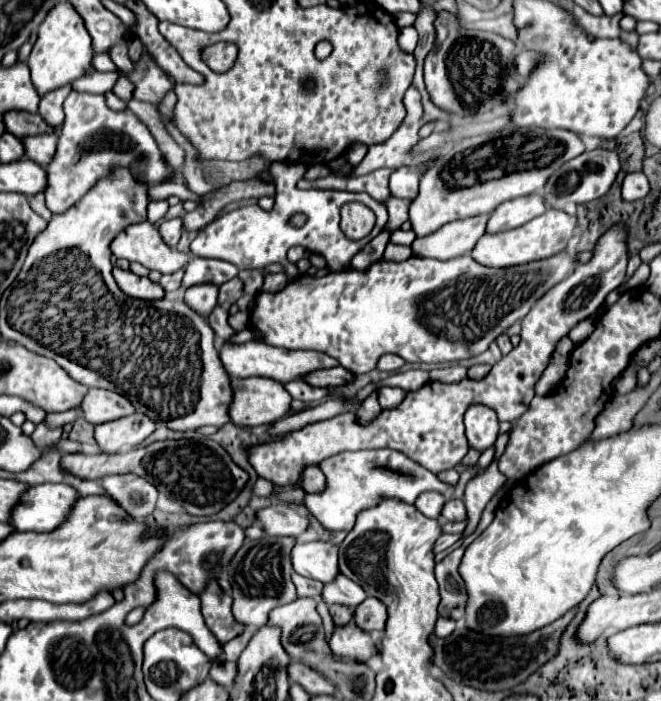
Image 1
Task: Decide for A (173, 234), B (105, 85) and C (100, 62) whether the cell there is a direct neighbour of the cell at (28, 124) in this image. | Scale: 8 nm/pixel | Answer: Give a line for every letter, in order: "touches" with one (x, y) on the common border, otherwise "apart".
A: apart
B: apart
C: apart

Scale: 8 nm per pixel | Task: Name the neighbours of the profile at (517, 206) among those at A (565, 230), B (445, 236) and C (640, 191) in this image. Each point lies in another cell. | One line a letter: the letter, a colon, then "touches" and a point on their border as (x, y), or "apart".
A: touches (518, 226)
B: touches (487, 224)
C: apart

